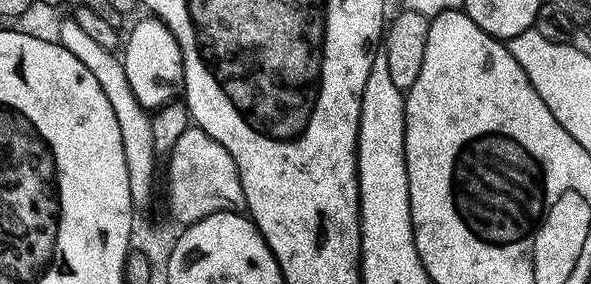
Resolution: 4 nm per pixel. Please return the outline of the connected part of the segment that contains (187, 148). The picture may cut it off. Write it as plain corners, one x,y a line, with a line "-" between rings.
190,127
175,139
175,147
167,154
169,166
165,169
165,193
169,196
169,213
178,226
194,225
216,213
241,213
245,209
243,183
239,179
239,171
235,159
223,147
223,143
215,143
207,131

